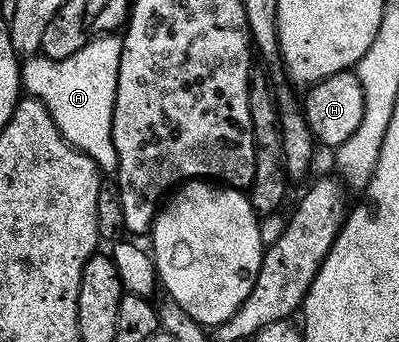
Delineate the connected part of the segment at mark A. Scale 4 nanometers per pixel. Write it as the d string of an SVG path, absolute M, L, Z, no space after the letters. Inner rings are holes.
M107 34L88 41L76 54L68 54L68 58L53 60L35 54L20 64L20 84L25 95L45 106L48 114L52 114L52 122L56 122L58 133L72 147L92 158L102 174L118 170L116 142L112 142L112 114L121 53L121 35Z

